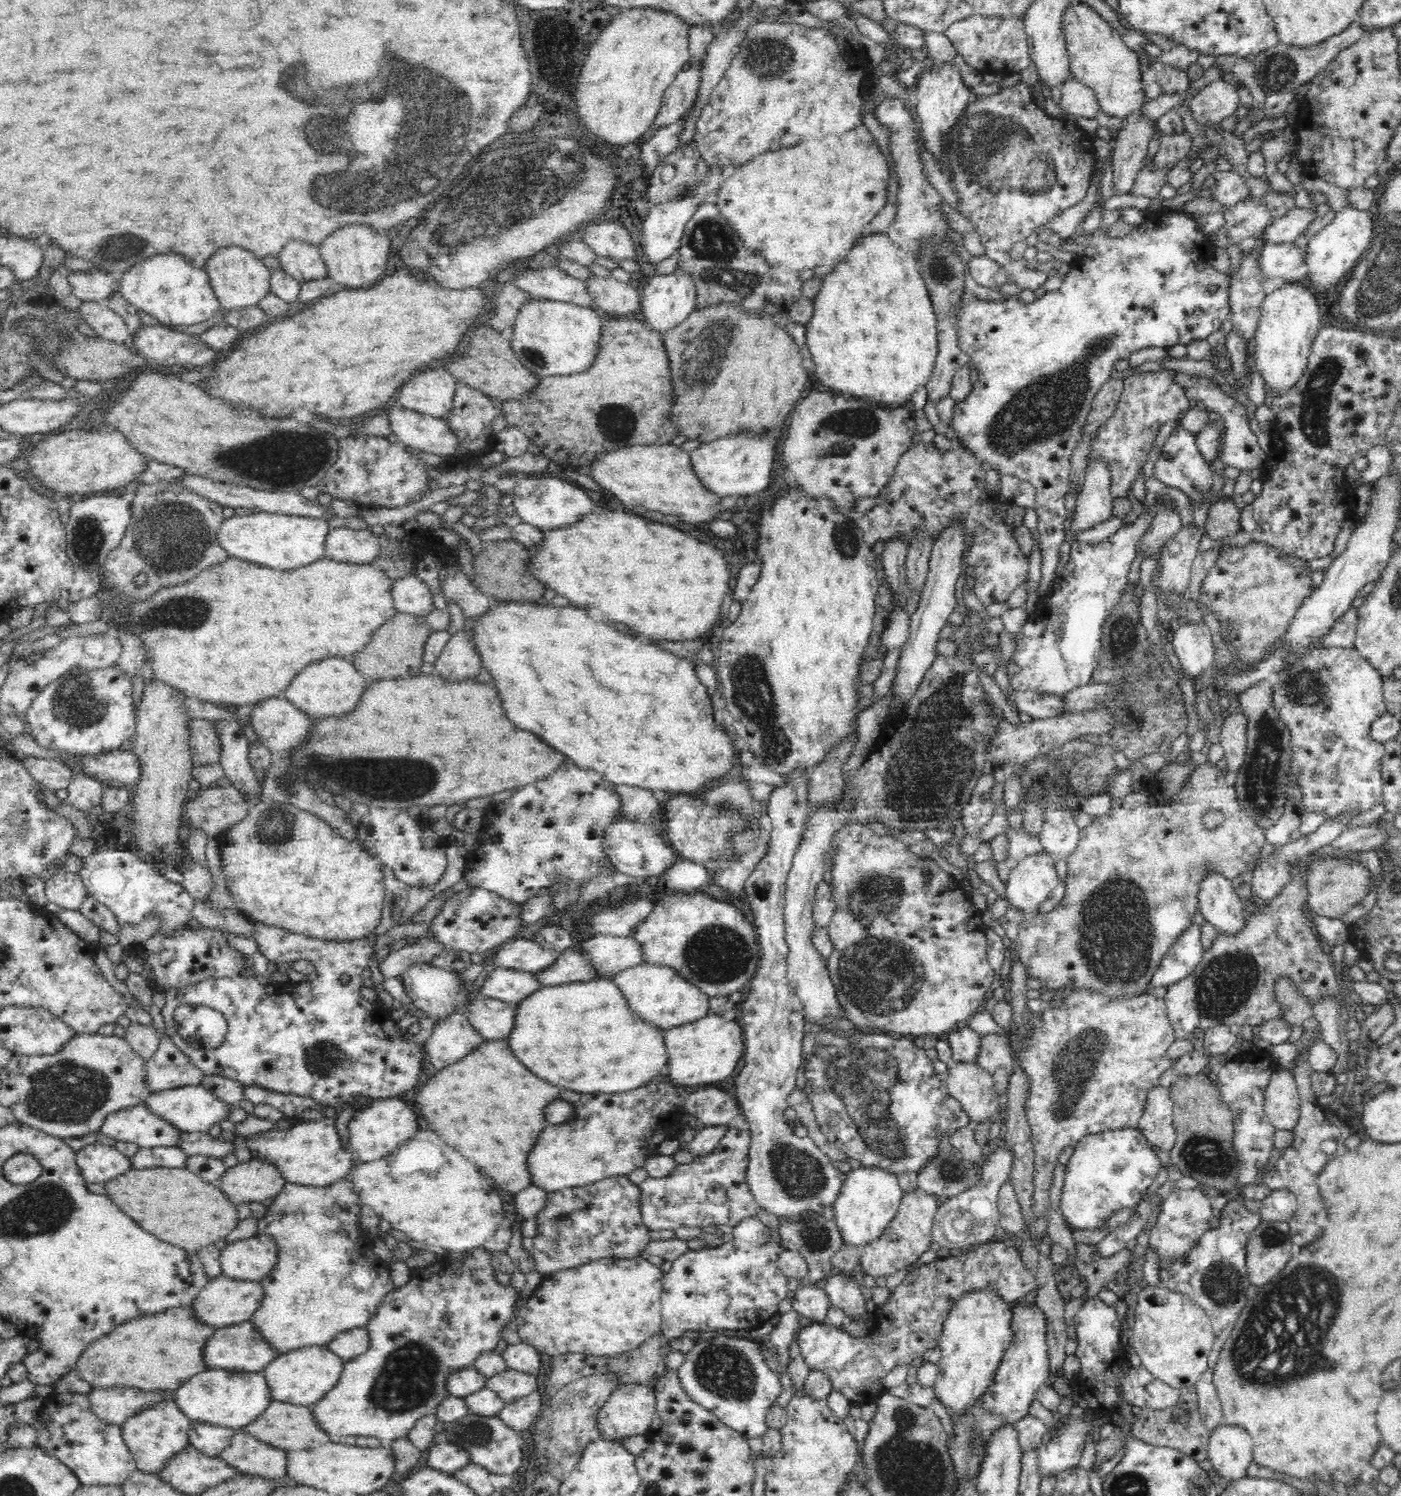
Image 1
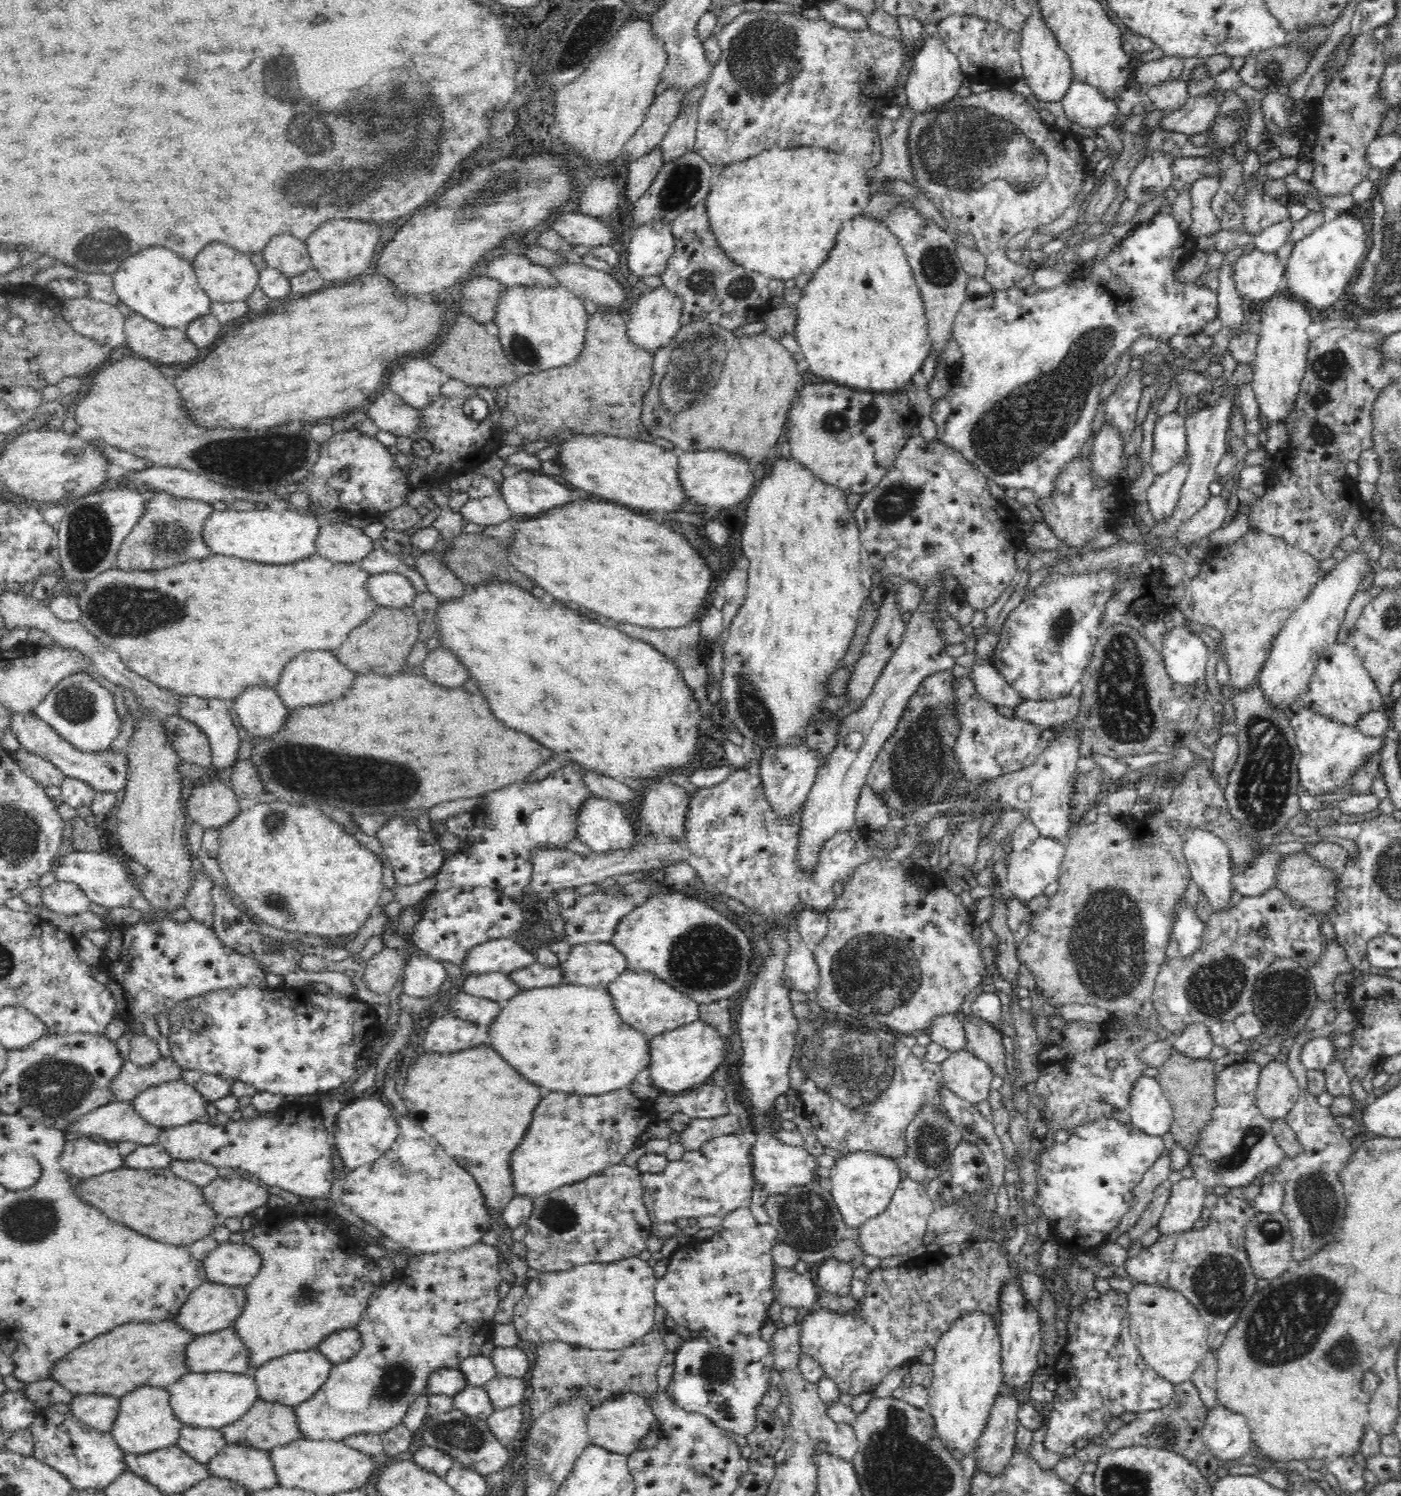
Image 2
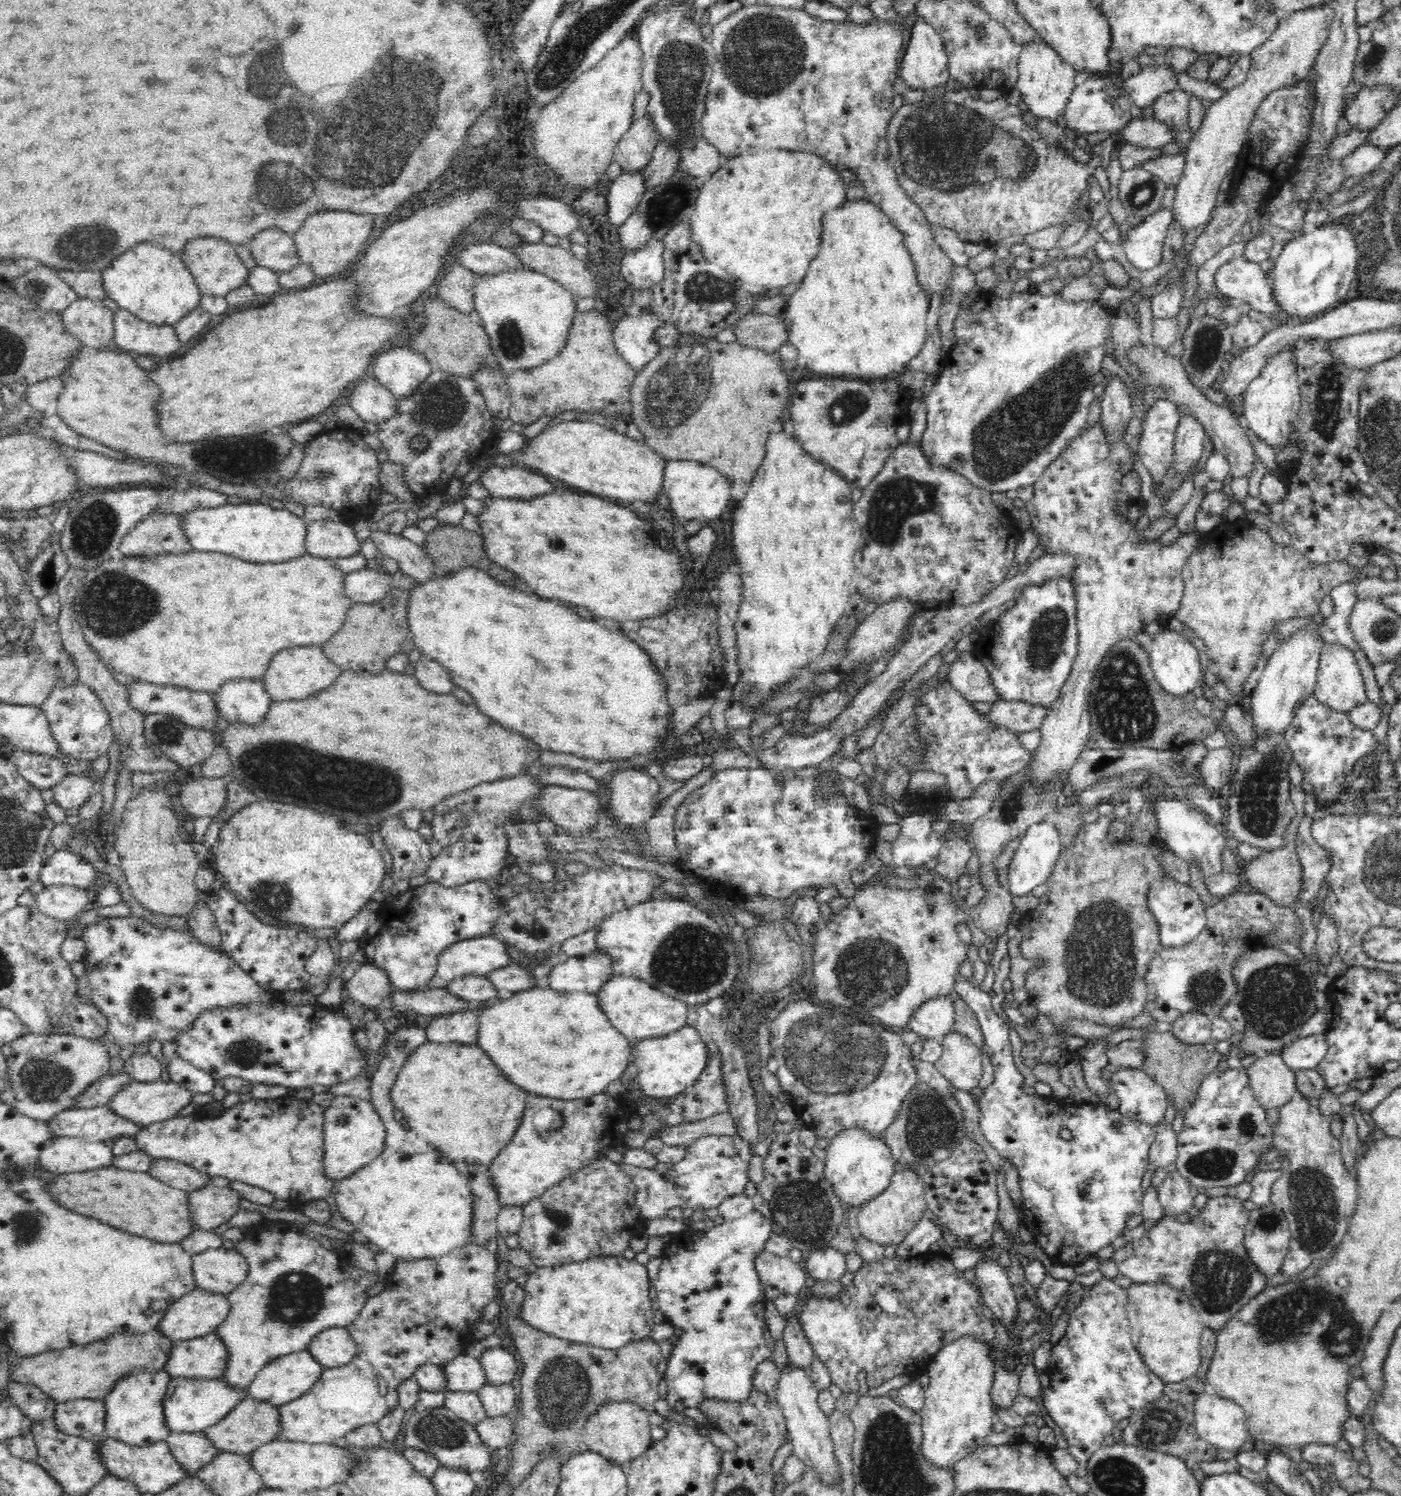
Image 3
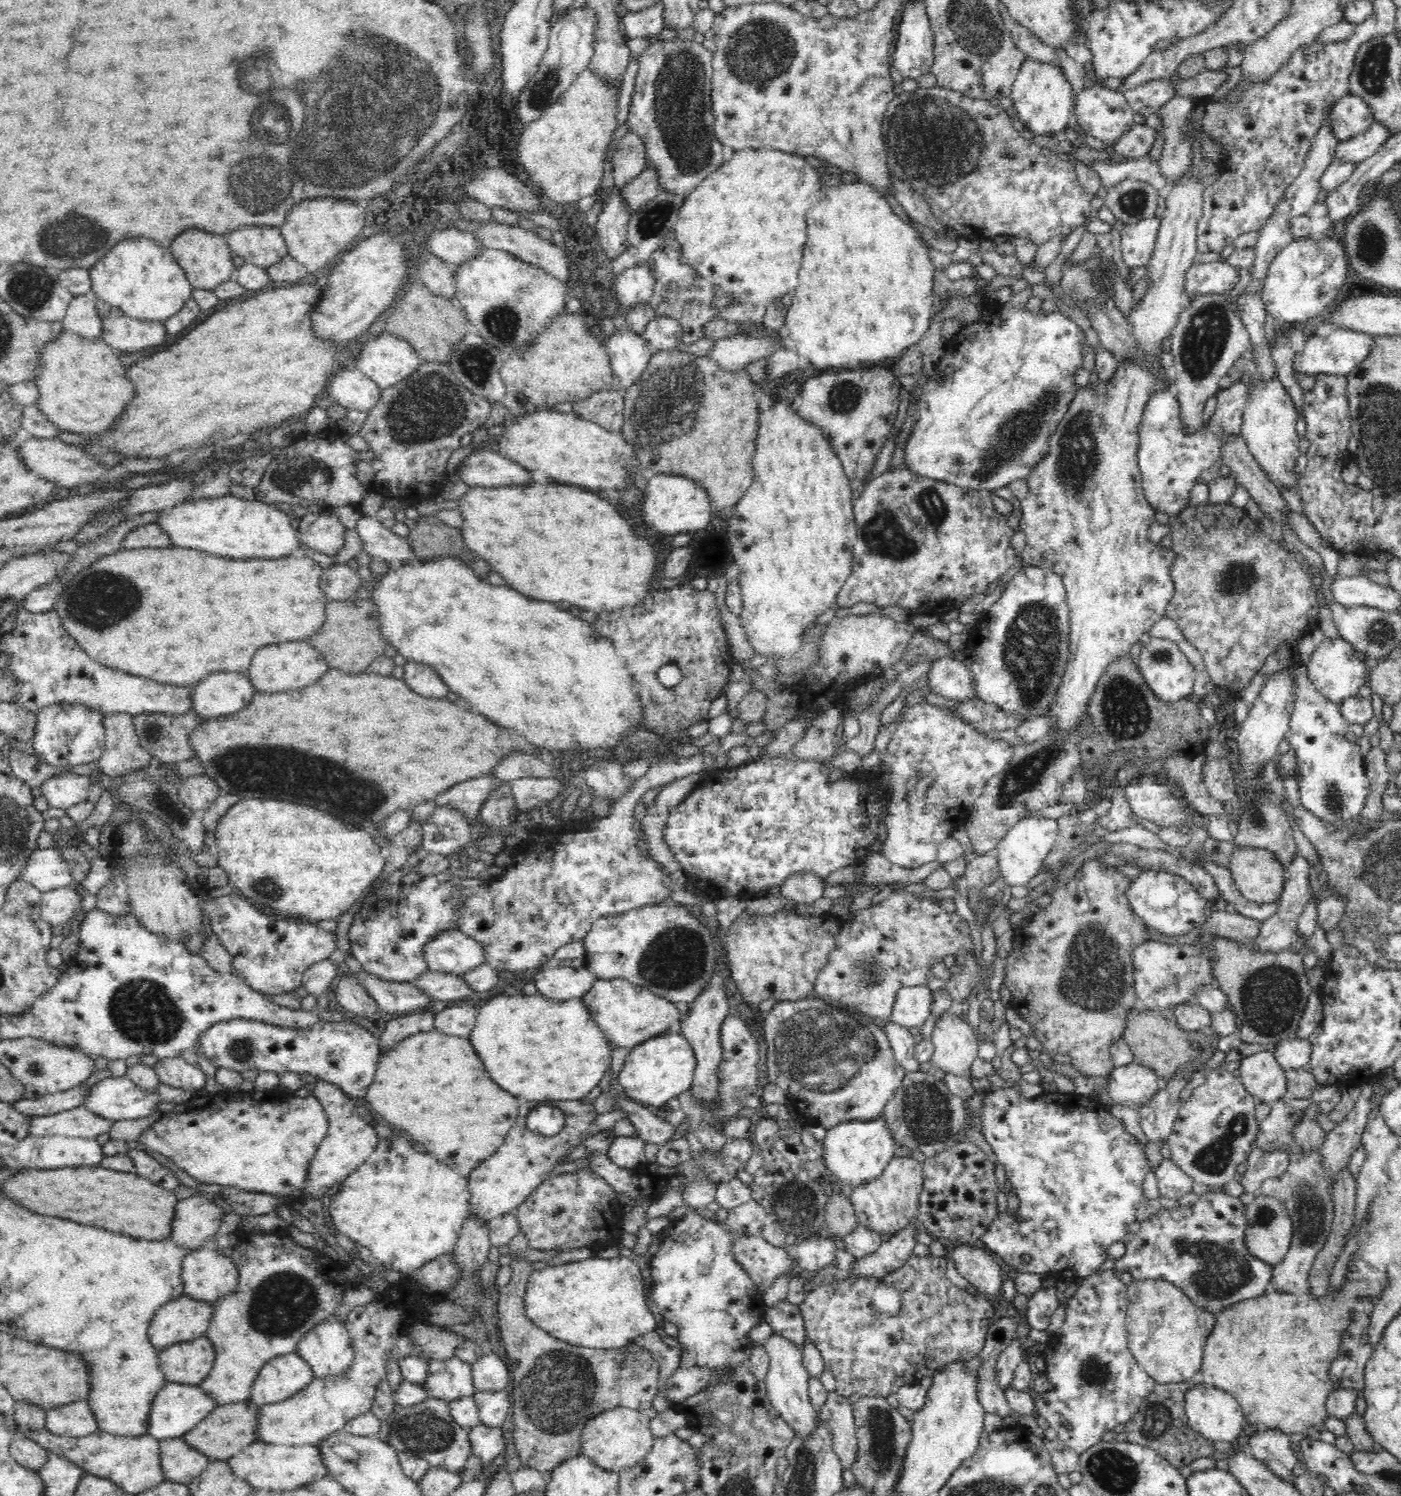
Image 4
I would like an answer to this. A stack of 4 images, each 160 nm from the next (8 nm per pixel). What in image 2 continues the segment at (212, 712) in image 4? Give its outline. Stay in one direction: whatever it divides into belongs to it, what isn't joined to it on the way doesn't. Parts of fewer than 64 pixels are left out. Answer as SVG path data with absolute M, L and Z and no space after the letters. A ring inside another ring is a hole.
M250 686L242 696L238 696L234 700L234 709L243 728L249 735L253 735L259 740L270 740L276 734L280 734L284 730L291 712L276 689L260 688L259 686Z

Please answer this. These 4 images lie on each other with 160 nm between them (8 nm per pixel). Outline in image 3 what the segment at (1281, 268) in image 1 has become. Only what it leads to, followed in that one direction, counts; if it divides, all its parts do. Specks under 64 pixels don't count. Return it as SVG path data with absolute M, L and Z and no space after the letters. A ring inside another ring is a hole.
M1241 255L1220 266L1214 281L1220 296L1246 302L1252 310L1263 312L1271 319L1277 319L1282 314L1274 298L1271 279L1259 262Z

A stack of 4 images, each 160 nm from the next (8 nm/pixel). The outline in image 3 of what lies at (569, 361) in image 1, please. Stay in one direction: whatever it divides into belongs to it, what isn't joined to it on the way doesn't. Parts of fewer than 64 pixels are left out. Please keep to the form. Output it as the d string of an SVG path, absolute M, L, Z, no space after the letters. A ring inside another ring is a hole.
M529 267L512 272L502 272L498 276L479 275L474 288L474 302L482 325L491 339L495 358L499 362L504 380L516 370L532 370L556 358L566 348L574 318L578 312L574 295L559 282L534 272Z

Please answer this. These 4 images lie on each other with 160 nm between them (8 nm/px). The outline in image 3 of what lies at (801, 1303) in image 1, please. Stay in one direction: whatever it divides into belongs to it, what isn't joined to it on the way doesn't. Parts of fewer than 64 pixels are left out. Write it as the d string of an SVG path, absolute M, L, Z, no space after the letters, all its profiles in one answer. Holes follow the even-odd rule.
M764 1250L757 1258L756 1269L767 1301L775 1302L786 1295L797 1297L806 1288L807 1271L790 1256L780 1258Z

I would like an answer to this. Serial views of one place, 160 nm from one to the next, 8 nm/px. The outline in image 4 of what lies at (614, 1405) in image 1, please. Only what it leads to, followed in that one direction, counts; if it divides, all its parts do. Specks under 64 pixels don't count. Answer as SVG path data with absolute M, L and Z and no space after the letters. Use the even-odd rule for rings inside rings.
M617 1406L603 1410L591 1418L584 1427L581 1454L593 1459L604 1470L619 1473L633 1467L653 1448L655 1436L649 1425L650 1421L651 1419L644 1416L641 1411L630 1407Z

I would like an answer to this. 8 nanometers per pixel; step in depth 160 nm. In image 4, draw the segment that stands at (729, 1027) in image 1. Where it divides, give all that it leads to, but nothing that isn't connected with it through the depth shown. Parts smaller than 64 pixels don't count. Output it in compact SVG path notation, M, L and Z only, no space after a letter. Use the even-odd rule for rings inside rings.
M681 1032L664 1033L634 1047L626 1060L619 1082L632 1100L660 1108L692 1087L697 1066L696 1054Z

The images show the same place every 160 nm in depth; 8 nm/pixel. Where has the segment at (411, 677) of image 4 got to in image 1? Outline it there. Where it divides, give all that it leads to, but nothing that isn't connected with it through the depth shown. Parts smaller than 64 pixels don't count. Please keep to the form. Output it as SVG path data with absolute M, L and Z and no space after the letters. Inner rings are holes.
M466 627L456 632L444 646L440 658L434 663L434 674L450 680L476 677L483 668L482 655L473 638L473 630Z

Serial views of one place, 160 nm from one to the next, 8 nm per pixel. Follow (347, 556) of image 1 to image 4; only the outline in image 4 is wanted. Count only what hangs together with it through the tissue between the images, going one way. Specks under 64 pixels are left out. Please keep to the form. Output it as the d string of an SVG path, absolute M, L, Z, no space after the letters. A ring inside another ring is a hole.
M317 508L300 517L297 534L304 546L334 557L344 546L346 527L337 517Z

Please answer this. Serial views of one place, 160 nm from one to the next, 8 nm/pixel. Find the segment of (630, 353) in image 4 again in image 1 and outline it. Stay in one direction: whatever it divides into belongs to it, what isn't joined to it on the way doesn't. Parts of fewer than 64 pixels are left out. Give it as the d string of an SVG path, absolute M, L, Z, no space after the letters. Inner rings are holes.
M678 269L671 274L655 274L642 290L642 311L639 319L646 322L652 330L663 335L678 326L688 315L697 308L698 289L694 283L694 277L688 270Z

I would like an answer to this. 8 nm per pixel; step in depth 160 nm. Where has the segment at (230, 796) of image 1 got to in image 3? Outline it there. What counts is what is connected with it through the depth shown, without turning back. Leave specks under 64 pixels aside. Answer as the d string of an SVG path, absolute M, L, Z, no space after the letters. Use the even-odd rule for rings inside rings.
M220 777L184 778L178 797L193 818L213 818L223 815L227 800L227 779Z

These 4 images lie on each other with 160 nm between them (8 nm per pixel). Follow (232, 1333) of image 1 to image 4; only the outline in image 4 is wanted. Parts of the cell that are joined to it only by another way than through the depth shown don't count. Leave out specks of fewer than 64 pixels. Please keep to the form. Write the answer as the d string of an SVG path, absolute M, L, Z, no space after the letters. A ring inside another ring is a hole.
M202 1335L159 1349L157 1355L160 1370L167 1382L200 1385L213 1369L216 1349L210 1338Z

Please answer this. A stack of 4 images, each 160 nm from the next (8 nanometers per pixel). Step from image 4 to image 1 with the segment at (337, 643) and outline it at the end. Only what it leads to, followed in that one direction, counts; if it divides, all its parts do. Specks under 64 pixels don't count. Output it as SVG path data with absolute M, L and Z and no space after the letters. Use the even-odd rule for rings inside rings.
M399 612L393 619L386 621L384 626L378 628L364 652L354 654L356 660L352 664L361 675L366 676L368 682L420 675L420 668L425 663L426 642L431 634L432 630L426 624L426 617Z

